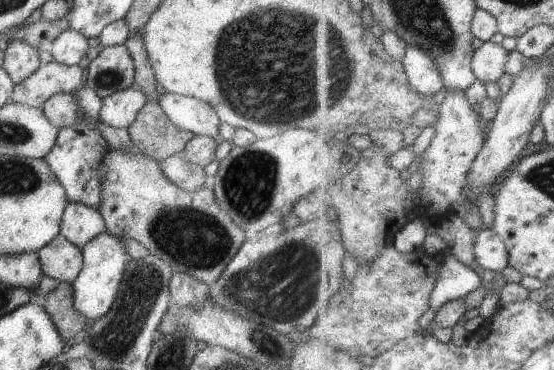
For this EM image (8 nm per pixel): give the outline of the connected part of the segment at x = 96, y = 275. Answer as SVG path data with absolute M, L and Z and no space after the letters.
M107 230L90 238L81 249L82 268L70 286L72 286L73 308L78 312L78 316L84 316L85 322L92 323L110 310L110 306L115 300L118 282L122 278L124 262L133 258L127 253L127 249L123 245L123 238L112 236L112 234L108 234Z

